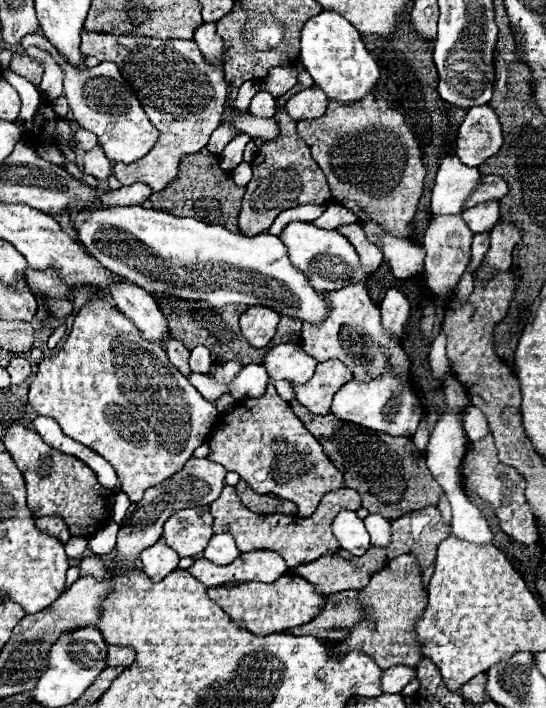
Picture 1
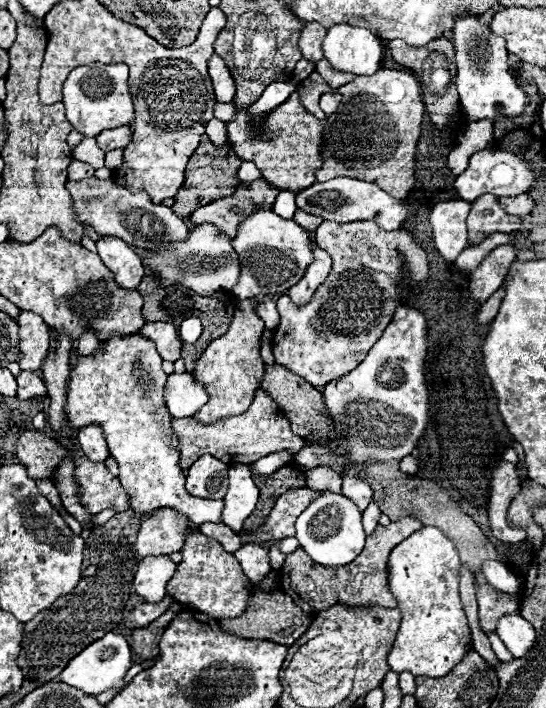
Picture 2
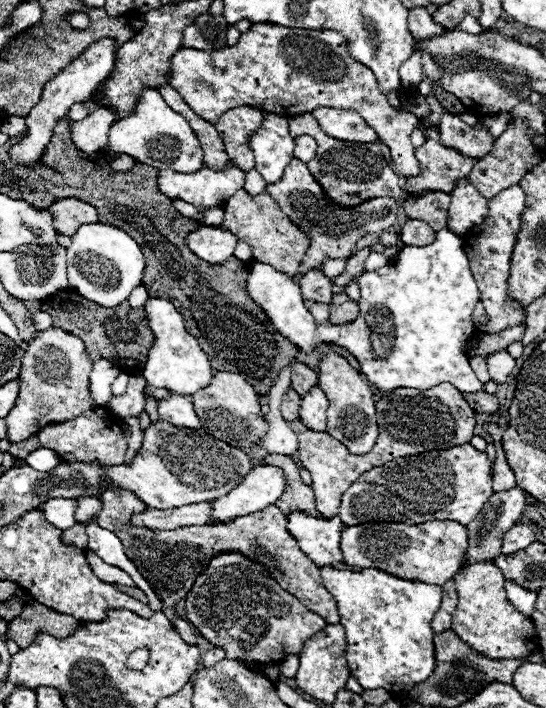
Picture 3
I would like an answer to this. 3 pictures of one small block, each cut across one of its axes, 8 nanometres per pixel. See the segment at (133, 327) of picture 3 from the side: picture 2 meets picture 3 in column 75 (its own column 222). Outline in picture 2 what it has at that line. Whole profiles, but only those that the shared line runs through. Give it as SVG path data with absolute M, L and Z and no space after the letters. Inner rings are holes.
M146 274L138 286L138 292L144 296L144 308L142 308L142 316L146 322L170 322L174 326L180 326L182 320L196 316L202 320L204 324L204 332L198 338L196 344L184 344L182 346L182 358L186 360L186 370L192 372L196 360L200 358L200 354L204 352L204 346L208 346L212 340L216 340L218 336L224 336L224 332L228 330L234 310L236 310L236 298L232 292L218 292L212 296L200 296L196 292L192 292L190 288L184 288L180 284L174 286L162 286L160 280L152 274Z

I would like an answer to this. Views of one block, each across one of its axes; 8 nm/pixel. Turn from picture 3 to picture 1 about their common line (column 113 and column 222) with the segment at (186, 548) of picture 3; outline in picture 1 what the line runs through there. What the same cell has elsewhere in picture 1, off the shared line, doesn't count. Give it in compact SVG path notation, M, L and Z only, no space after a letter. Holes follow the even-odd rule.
M228 485L223 488L220 498L210 504L210 512L214 516L214 524L212 524L214 532L232 532L240 552L274 550L286 560L286 564L290 568L294 568L298 564L306 564L310 560L316 560L324 554L338 552L338 544L336 544L336 538L332 536L330 522L332 522L332 516L340 508L358 510L360 508L360 494L352 488L330 490L324 494L316 512L308 518L302 518L302 516L260 516L260 514L248 512L248 508L242 506L235 487Z

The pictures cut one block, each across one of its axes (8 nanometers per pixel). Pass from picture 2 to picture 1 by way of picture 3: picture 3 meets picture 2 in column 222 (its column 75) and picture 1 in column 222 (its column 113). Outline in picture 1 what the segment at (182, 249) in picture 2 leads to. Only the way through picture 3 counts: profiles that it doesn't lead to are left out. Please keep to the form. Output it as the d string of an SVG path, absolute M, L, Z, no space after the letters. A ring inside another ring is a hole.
M116 206L116 208L98 208L72 212L70 224L78 230L80 242L86 250L110 272L132 280L146 292L164 292L182 300L204 300L216 308L228 304L246 304L246 306L268 306L280 314L288 314L302 322L320 322L328 314L328 304L322 294L316 294L308 284L308 278L298 272L286 254L284 244L278 236L268 232L256 236L234 234L224 226L214 226L198 222L194 218L178 218L162 210L148 210L142 206Z

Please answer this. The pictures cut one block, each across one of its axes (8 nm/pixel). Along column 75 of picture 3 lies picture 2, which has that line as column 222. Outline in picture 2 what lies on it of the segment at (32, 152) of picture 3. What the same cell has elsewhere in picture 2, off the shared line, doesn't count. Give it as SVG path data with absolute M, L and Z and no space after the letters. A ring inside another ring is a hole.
M212 56L208 62L208 70L210 70L210 78L212 78L212 86L216 92L216 100L222 104L232 104L236 88L234 88L234 80L226 68L226 62L220 56Z

